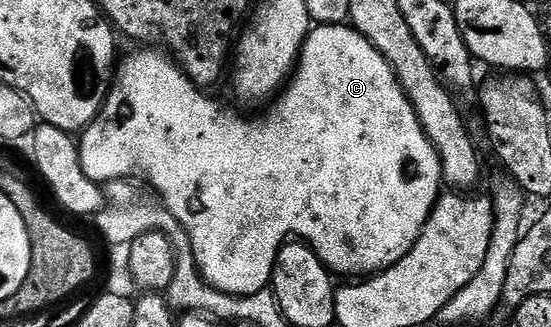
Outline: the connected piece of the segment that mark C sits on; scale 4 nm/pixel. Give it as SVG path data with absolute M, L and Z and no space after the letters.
M349 23L319 24L311 27L288 83L263 116L241 116L234 108L222 108L221 102L205 96L202 93L205 91L189 80L185 72L165 51L155 50L150 46L143 48L146 48L143 52L134 52L123 64L121 61L117 65L105 104L99 110L97 118L81 133L78 153L82 169L84 174L88 174L90 181L99 186L111 180L143 176L155 188L153 191L166 205L166 209L178 219L180 226L188 230L198 269L202 272L202 277L216 290L233 296L251 296L260 294L260 290L270 288L277 254L291 238L309 244L331 273L343 272L344 275L350 276L346 278L377 274L384 268L390 268L396 262L400 262L400 258L404 258L406 250L414 245L414 241L420 239L422 228L428 222L444 188L441 158L421 128L417 112L404 94L392 66L383 58L380 50L376 50L376 46L372 46L372 42L368 42L368 38L364 38L364 34L360 34Z

